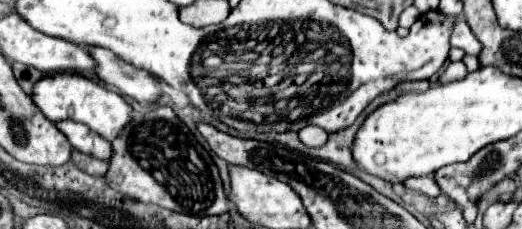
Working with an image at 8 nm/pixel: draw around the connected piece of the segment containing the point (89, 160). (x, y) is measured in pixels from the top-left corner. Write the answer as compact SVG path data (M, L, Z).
M76 148L72 150L72 162L74 162L80 170L84 170L84 172L88 172L88 174L92 174L92 176L104 176L106 170L108 170L108 162L96 160L94 156L84 156L82 152L76 152Z

